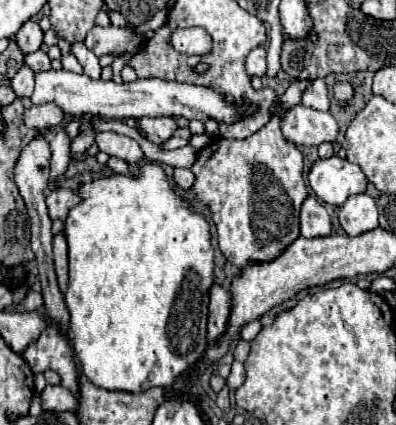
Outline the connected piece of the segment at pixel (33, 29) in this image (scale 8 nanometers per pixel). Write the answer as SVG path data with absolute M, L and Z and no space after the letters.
M36 20L24 22L22 30L18 30L18 34L16 34L16 42L24 54L38 50L42 44L42 30L40 30L38 22Z

